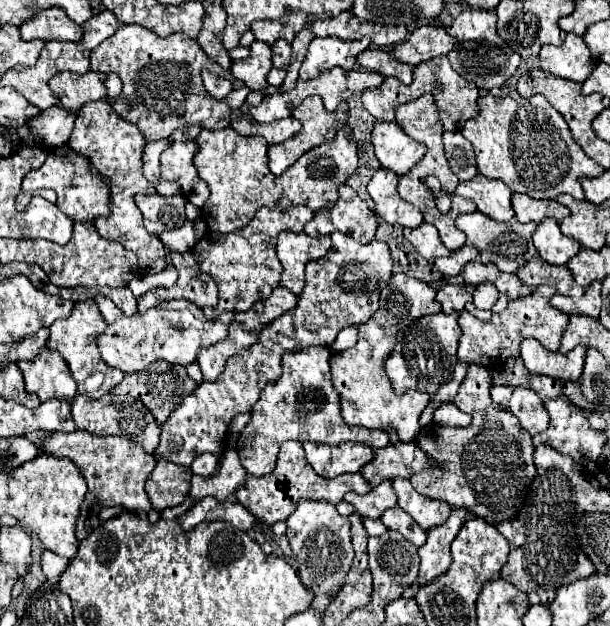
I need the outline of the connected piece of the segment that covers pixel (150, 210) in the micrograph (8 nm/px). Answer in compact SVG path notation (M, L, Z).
M136 194L134 202L140 208L140 212L144 214L146 230L150 234L160 236L162 232L180 228L186 222L186 216L184 216L186 198L184 196L166 198L166 196L160 196L160 194L152 194L152 196Z

